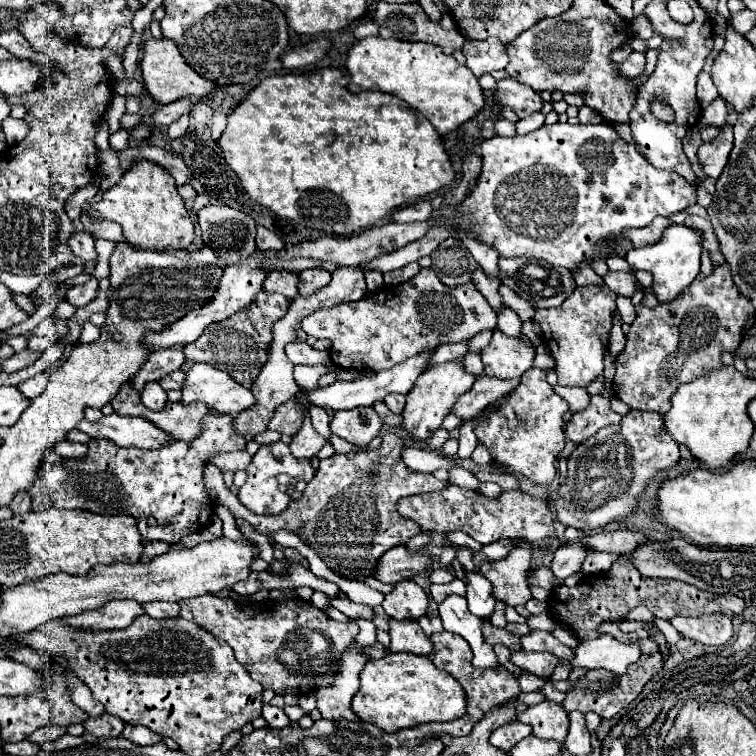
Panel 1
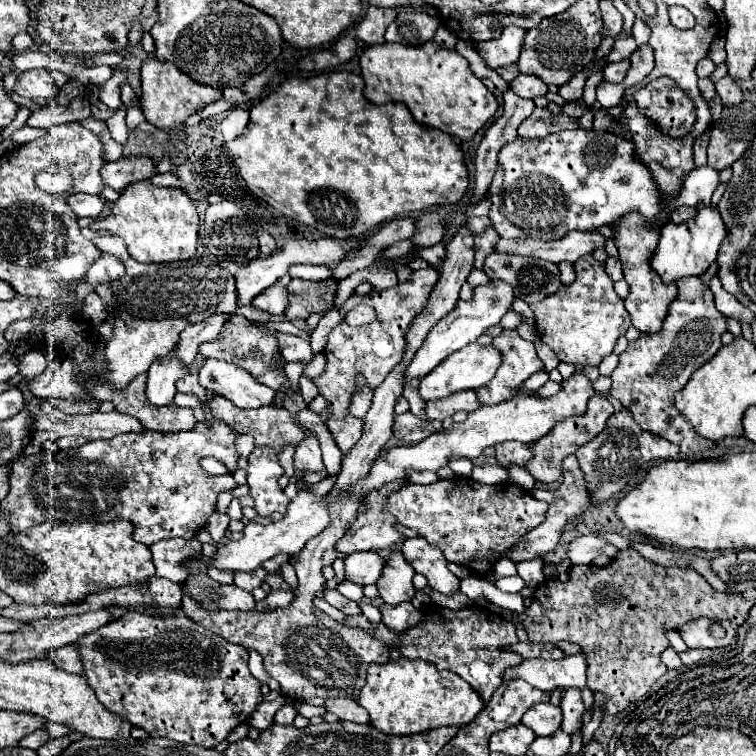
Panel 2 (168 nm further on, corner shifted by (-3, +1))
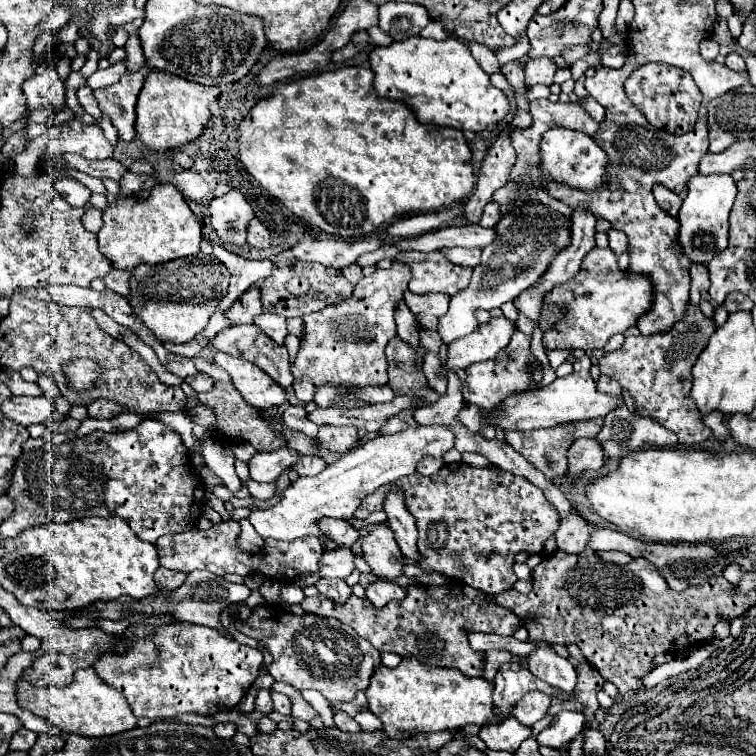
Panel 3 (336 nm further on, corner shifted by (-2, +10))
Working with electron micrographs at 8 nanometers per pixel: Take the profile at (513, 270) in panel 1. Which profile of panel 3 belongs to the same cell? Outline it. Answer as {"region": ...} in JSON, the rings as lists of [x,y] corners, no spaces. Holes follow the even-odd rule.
{"region":[[[445,248],[443,254],[445,254],[445,258],[447,258],[451,264],[475,268],[477,262],[479,262],[481,250],[479,250],[479,248]]]}

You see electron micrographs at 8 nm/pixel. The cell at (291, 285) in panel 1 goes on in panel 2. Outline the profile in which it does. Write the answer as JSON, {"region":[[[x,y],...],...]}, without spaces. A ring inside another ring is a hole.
{"region":[[[274,283],[266,291],[262,291],[262,295],[258,295],[258,299],[254,299],[254,307],[264,309],[264,311],[268,311],[272,315],[284,313],[286,307],[288,307],[288,291],[286,291],[286,287],[282,287],[280,283]]]}

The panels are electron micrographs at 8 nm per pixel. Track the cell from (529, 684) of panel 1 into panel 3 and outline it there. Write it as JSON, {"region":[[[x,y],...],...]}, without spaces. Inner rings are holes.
{"region":[[[489,650],[489,652],[485,652],[485,664],[483,664],[483,678],[485,680],[493,680],[495,678],[495,674],[497,674],[497,670],[499,670],[499,666],[501,664],[505,664],[505,662],[521,662],[521,664],[525,664],[525,658],[521,658],[521,656],[513,656],[513,654],[505,654],[503,650]]]}

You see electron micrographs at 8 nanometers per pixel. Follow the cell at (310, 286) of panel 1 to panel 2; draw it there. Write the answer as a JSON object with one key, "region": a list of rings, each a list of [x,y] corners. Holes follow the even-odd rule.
{"region":[[[292,279],[288,285],[290,291],[290,307],[286,315],[290,319],[308,319],[310,313],[324,311],[332,305],[338,283],[334,279],[328,281],[306,281]]]}

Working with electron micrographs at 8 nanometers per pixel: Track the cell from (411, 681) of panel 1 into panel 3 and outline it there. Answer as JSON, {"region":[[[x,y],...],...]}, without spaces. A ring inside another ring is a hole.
{"region":[[[403,658],[397,668],[379,666],[365,694],[369,710],[383,722],[383,732],[391,738],[411,738],[419,732],[457,732],[469,724],[501,724],[491,700],[493,682],[467,678],[459,670],[425,666],[415,658]]]}

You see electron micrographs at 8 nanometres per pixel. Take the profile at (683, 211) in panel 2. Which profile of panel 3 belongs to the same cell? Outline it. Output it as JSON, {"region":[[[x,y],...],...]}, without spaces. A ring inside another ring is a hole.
{"region":[[[655,184],[653,186],[653,196],[655,196],[655,200],[657,200],[657,204],[669,214],[669,216],[677,216],[679,214],[679,208],[681,208],[681,198],[675,194],[675,192],[671,192],[669,188],[665,188],[665,186],[661,186],[661,184]]]}

